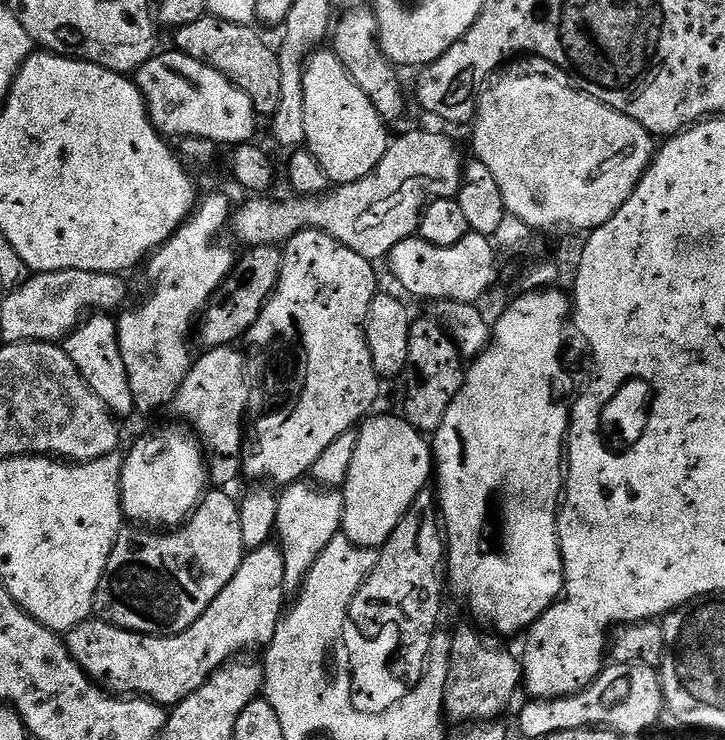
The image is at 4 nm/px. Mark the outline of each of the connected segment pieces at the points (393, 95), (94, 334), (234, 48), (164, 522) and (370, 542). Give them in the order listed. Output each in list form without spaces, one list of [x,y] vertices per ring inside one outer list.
[[[357,6],[347,9],[341,16],[344,17],[335,21],[334,31],[330,36],[331,51],[335,52],[350,78],[362,90],[362,94],[366,94],[366,98],[374,102],[374,110],[378,110],[385,124],[395,126],[404,116],[404,88],[396,77],[396,65],[391,64],[380,49],[376,13],[371,7]]]
[[[92,314],[87,317],[69,336],[63,341],[64,353],[78,366],[86,386],[102,398],[102,402],[112,415],[117,418],[133,415],[136,412],[134,406],[133,377],[126,374],[126,362],[122,362],[122,350],[120,349],[120,337],[118,324],[108,314]]]
[[[211,14],[198,22],[175,31],[177,51],[196,61],[219,70],[228,81],[236,84],[251,100],[253,111],[260,117],[270,118],[278,108],[281,94],[281,64],[279,53],[264,42],[251,25],[226,22]]]
[[[160,428],[153,436],[142,437],[129,450],[128,456],[123,457],[124,468],[120,471],[120,505],[124,507],[125,517],[137,525],[151,526],[156,530],[179,526],[195,512],[204,498],[210,472],[206,467],[201,441],[191,431],[180,428]]]
[[[372,414],[359,425],[356,437],[358,446],[354,450],[354,463],[350,465],[350,474],[343,486],[344,494],[344,522],[343,535],[348,541],[359,548],[371,548],[379,550],[394,534],[394,526],[402,522],[406,510],[415,502],[417,494],[429,487],[428,479],[434,476],[434,448],[426,441],[425,433],[418,431],[403,415],[376,416]]]

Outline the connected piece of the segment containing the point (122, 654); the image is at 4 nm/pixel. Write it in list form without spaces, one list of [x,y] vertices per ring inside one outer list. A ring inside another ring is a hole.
[[[269,542],[245,551],[238,574],[230,578],[226,590],[214,598],[214,602],[179,636],[147,636],[141,632],[131,632],[99,618],[89,618],[83,624],[67,633],[68,653],[78,662],[82,671],[87,672],[93,681],[102,682],[103,687],[112,694],[131,694],[136,698],[147,698],[156,704],[175,706],[183,702],[194,690],[198,690],[224,664],[241,654],[252,654],[255,648],[267,649],[274,638],[280,621],[286,611],[284,595],[286,589],[286,564],[282,562],[279,543]]]

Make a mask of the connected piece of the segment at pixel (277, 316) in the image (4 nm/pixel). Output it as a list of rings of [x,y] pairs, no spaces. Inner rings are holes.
[[[307,228],[299,232],[293,240],[283,245],[285,255],[284,265],[280,271],[280,277],[276,283],[276,290],[266,302],[258,322],[248,331],[246,337],[246,363],[250,369],[250,383],[248,386],[247,420],[244,429],[244,466],[242,469],[245,477],[256,480],[252,482],[267,482],[269,485],[287,486],[303,481],[309,475],[318,462],[318,458],[330,447],[342,434],[353,431],[373,411],[376,399],[380,396],[381,377],[376,375],[374,362],[370,358],[370,346],[368,345],[368,311],[372,305],[372,299],[378,295],[376,288],[376,272],[373,261],[354,254],[342,242],[338,242],[330,234],[320,232],[316,228]]]

